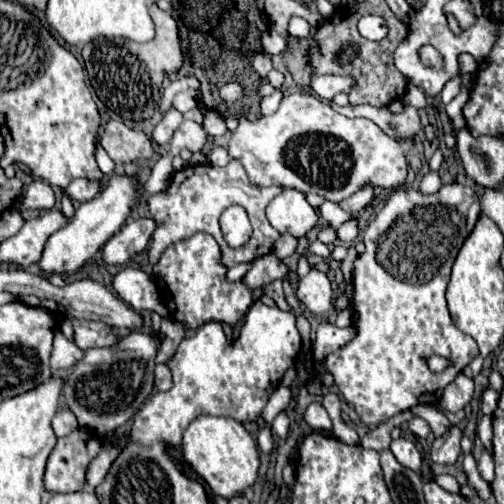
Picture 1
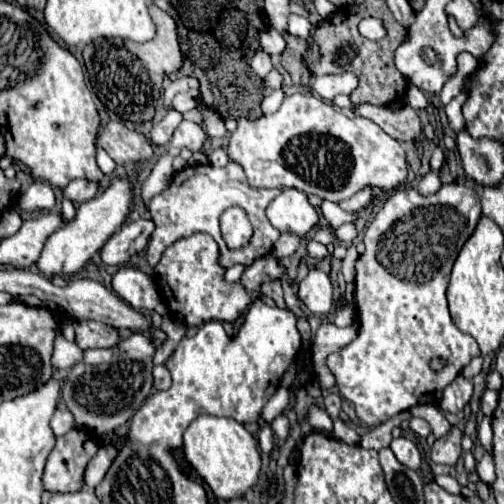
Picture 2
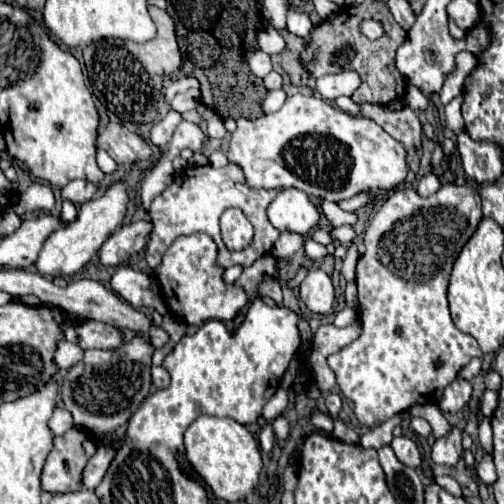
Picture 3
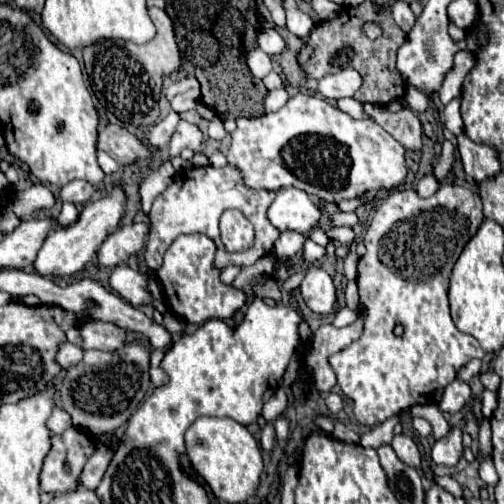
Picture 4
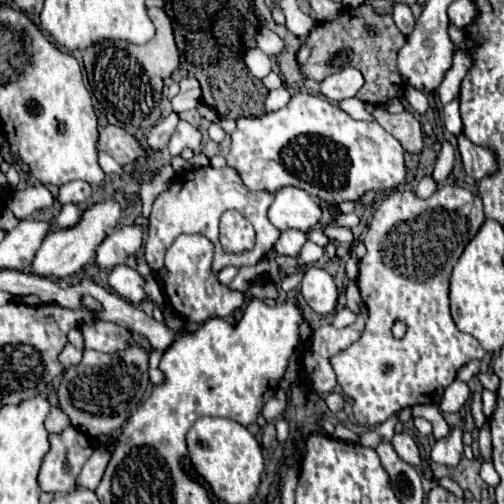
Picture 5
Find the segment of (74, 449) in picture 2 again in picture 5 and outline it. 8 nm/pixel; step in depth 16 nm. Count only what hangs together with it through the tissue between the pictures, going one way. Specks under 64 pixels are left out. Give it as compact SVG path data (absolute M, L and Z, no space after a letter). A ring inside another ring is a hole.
M66 428L60 434L48 436L50 450L46 452L38 486L42 492L72 492L76 490L76 476L92 454L90 440L76 428Z

